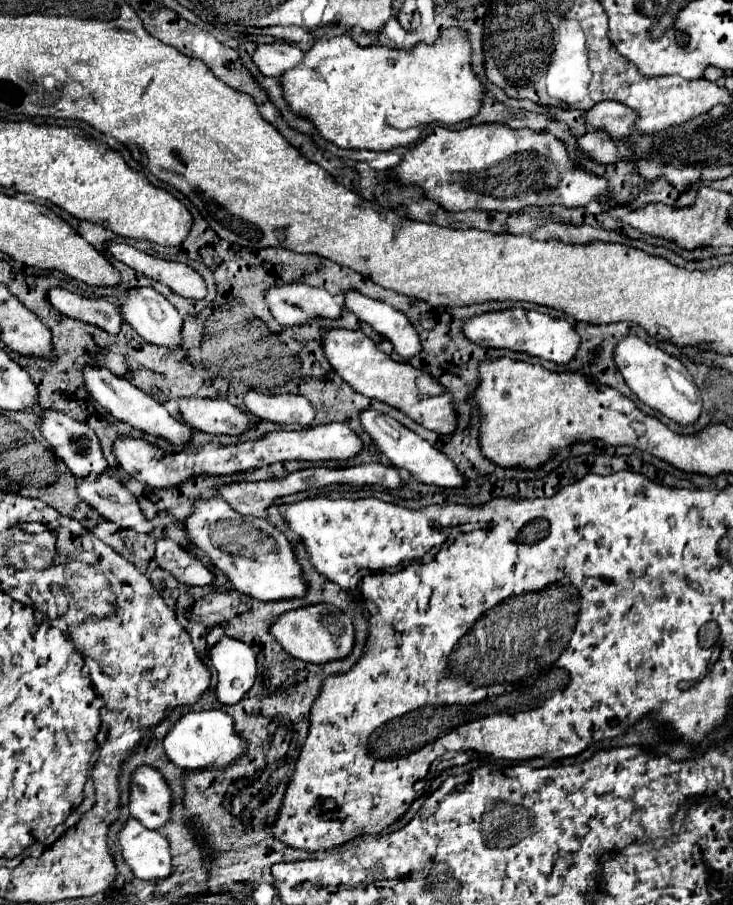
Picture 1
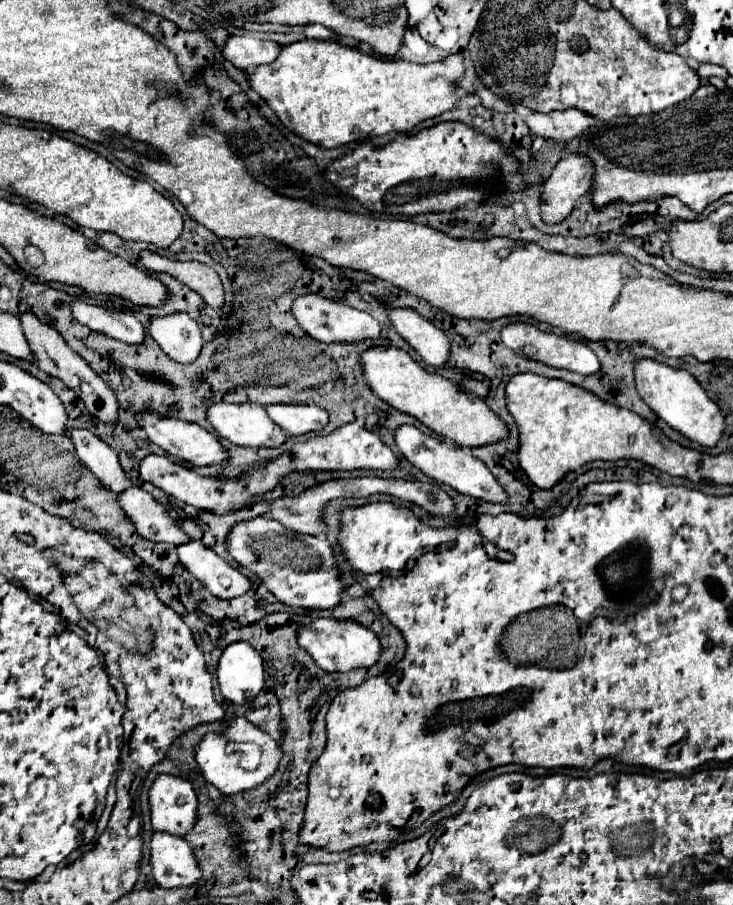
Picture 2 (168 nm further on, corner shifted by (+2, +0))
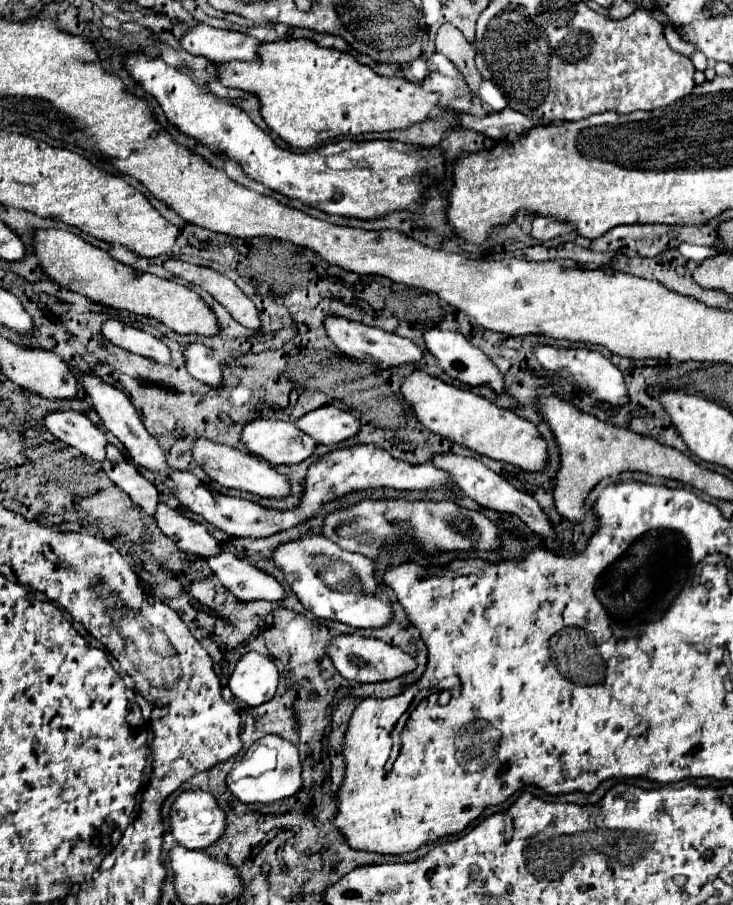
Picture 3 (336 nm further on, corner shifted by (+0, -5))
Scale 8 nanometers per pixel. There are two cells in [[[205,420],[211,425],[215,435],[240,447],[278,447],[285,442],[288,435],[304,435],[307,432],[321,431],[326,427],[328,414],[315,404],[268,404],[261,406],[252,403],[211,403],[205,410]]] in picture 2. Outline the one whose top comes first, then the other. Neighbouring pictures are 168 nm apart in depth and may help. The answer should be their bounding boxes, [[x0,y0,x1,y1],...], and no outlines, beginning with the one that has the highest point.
[[205,403,287,447],[263,404,328,435]]

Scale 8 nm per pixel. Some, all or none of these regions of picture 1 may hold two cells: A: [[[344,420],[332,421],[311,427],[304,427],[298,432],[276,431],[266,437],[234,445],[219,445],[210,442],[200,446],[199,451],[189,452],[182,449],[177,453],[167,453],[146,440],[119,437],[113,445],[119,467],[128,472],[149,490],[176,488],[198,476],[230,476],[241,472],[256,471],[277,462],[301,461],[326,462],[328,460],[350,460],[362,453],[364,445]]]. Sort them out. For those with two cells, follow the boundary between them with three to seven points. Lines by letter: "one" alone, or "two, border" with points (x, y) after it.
A: one

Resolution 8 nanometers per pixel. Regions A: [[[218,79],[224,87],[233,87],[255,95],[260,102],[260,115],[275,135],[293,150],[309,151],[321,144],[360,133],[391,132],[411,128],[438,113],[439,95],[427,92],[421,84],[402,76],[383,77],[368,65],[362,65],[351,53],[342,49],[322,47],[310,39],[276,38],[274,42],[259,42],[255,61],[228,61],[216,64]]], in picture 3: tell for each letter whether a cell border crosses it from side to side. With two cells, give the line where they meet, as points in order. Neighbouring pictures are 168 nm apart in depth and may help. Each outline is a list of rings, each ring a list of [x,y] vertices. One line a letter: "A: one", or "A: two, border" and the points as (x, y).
A: one

